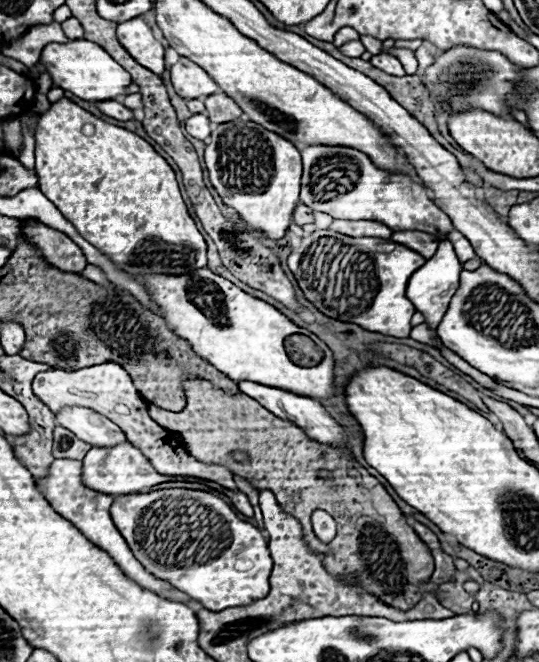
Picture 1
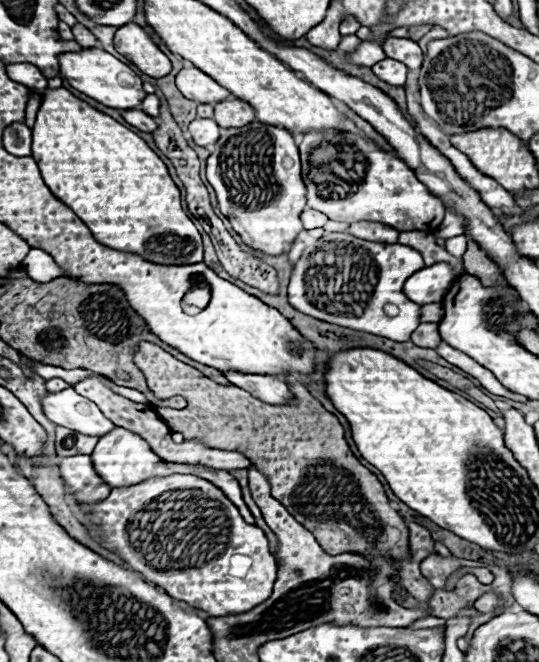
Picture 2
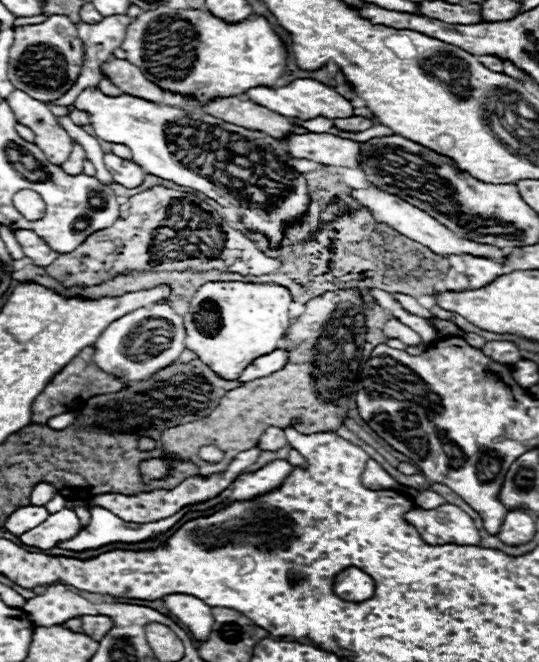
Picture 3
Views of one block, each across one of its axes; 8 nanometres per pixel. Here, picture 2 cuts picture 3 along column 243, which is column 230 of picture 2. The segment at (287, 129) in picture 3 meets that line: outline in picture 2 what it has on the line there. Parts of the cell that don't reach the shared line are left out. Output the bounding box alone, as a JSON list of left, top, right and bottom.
[214,100,254,128]

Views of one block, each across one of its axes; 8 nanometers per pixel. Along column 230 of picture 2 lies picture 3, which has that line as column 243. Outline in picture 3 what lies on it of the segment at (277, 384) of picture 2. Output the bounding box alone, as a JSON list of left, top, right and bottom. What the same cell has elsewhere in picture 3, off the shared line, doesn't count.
[238,350,288,382]

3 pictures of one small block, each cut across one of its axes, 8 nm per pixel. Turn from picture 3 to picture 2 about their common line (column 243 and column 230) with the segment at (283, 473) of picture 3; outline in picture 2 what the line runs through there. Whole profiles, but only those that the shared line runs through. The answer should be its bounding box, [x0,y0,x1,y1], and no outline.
[192,466,254,524]

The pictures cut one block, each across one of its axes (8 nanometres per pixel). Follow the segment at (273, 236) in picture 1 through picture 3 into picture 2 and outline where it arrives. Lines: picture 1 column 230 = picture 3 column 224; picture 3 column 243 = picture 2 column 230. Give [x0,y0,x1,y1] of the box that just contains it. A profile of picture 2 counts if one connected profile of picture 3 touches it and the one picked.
[206,122,306,256]

